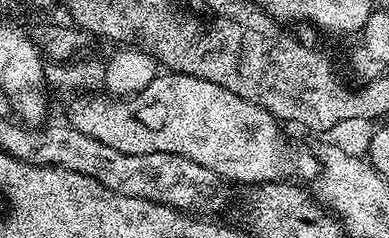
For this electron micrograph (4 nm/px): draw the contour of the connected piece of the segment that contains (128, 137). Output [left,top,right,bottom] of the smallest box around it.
[70,71,319,186]

